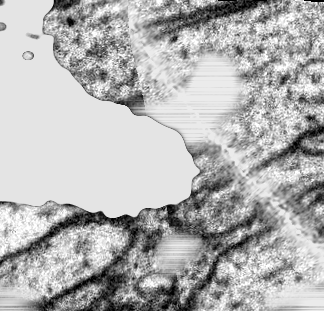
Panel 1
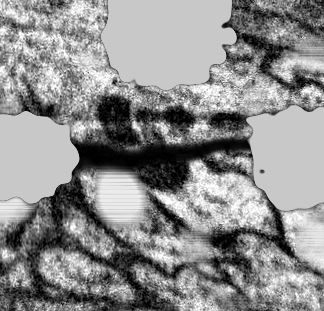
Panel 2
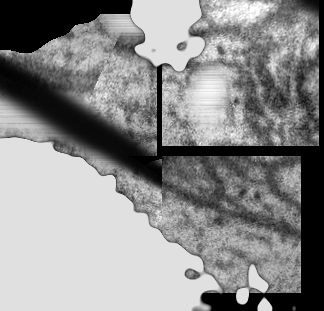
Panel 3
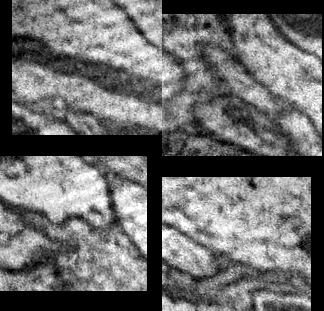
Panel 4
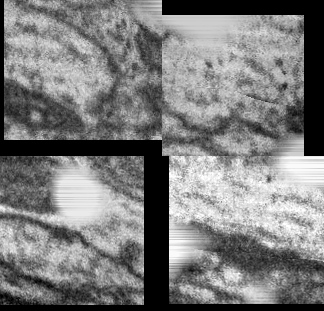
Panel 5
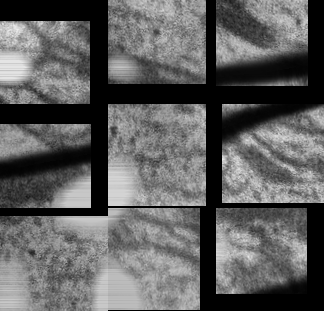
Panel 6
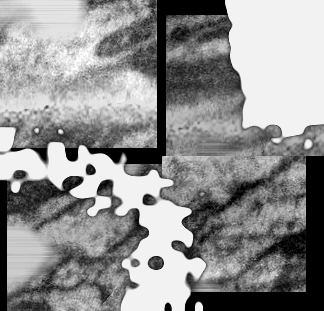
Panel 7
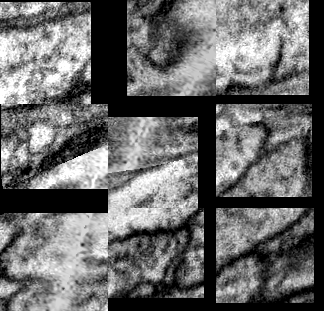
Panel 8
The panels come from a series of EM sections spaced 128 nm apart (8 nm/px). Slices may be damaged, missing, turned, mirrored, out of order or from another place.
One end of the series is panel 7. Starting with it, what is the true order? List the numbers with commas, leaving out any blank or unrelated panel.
7, 8, 4, 2, 5, 1, 6, 3

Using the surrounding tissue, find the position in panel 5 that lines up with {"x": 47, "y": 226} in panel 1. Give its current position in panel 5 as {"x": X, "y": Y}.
{"x": 93, "y": 227}

